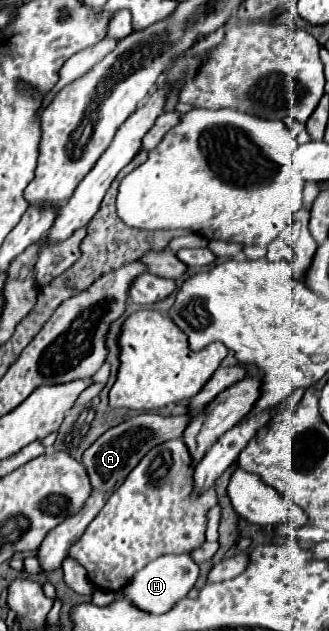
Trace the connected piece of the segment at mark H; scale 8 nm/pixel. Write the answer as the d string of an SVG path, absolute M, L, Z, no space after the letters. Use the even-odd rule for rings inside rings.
M167 554L167 556L159 556L155 562L149 562L143 570L139 570L129 582L129 586L125 588L125 594L141 610L163 614L177 600L187 596L187 592L195 586L197 578L199 578L199 566L193 562L189 554Z

